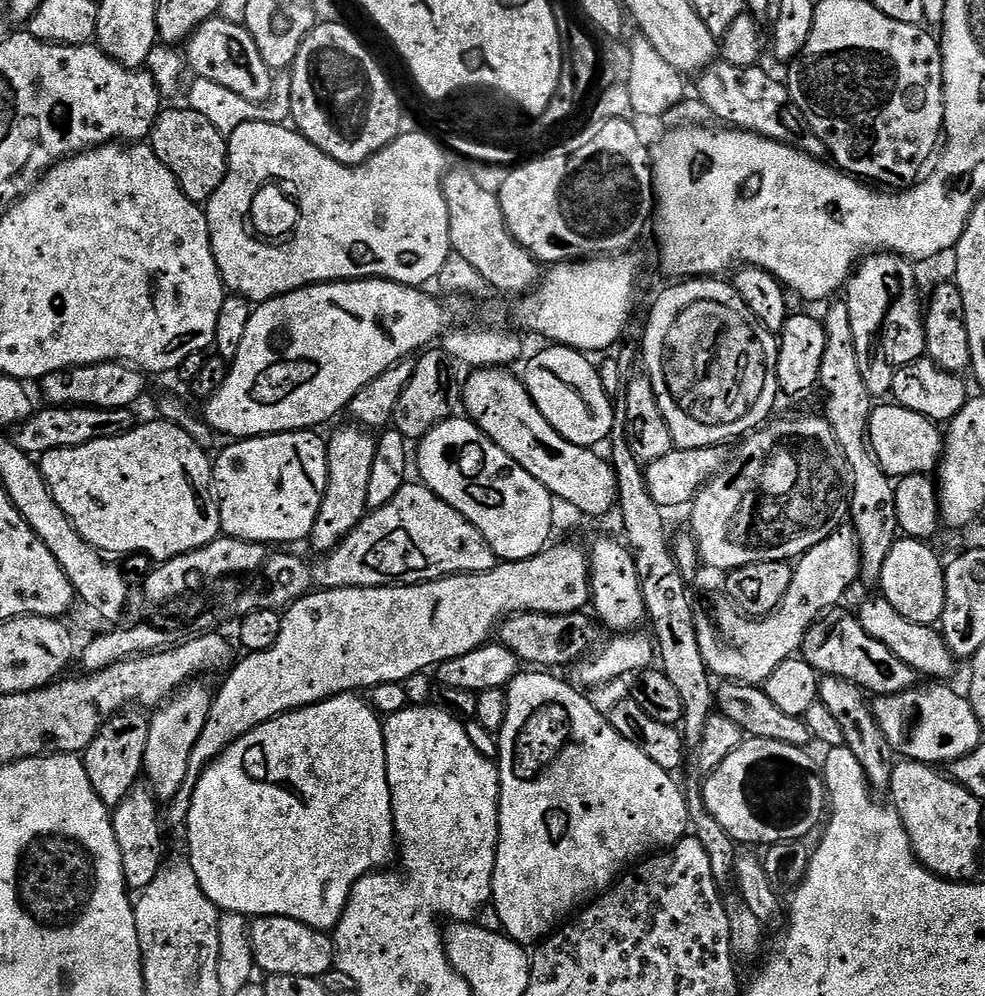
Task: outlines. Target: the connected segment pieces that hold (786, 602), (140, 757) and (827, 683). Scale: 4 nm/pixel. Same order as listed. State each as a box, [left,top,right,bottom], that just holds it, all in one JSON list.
[[693,526,860,685],[82,710,149,810],[818,676,898,790]]

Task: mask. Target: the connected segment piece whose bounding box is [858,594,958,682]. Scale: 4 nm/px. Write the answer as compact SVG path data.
M876 594L873 600L865 602L858 608L858 615L862 622L862 630L870 634L870 638L878 638L886 650L890 650L906 666L910 666L921 677L933 676L931 679L936 682L947 681L947 676L955 670L958 665L957 657L953 656L952 651L943 635L935 627L918 622L910 622L910 618L902 618L894 606L884 599L883 595Z

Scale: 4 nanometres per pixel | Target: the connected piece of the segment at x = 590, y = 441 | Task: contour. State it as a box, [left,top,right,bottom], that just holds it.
[522,346,614,448]

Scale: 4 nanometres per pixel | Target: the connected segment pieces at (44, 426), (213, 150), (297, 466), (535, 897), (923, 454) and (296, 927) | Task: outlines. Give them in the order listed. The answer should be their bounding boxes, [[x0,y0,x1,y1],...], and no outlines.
[[14,408,137,458],[150,106,228,205],[212,430,328,546],[490,670,690,946],[868,402,944,478],[250,916,336,978]]

